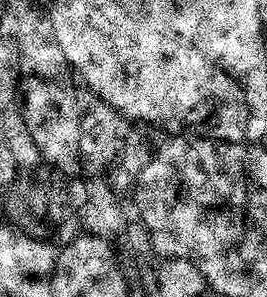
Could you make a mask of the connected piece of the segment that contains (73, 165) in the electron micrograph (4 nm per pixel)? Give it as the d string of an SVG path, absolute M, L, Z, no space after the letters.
M27 76L19 85L20 109L25 128L37 150L40 159L49 162L59 171L74 177L98 177L106 173L114 164L119 151L125 142L126 136L131 132L130 123L124 115L113 110L106 102L89 87L76 84L67 86L62 81L44 80L35 76Z

